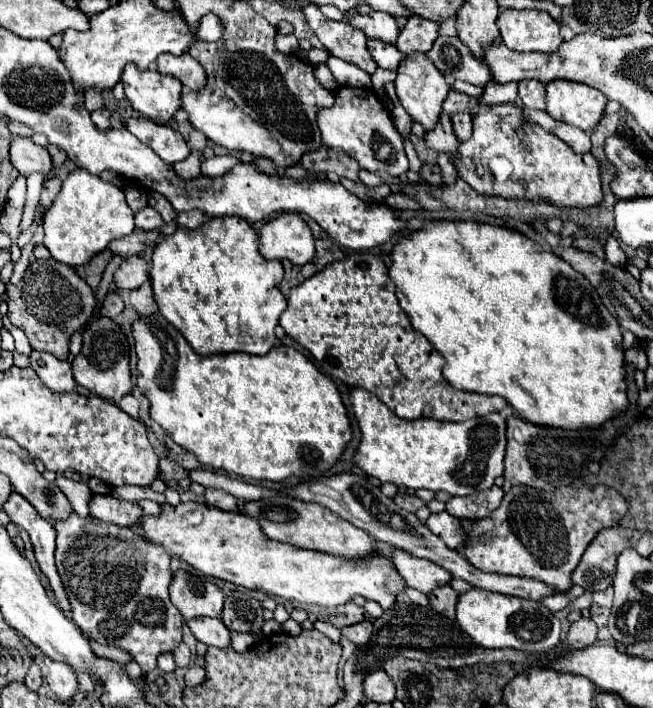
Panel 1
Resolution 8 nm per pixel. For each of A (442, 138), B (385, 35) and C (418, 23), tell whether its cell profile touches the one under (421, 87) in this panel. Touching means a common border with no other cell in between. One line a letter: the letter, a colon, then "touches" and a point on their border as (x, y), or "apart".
A: touches (436, 123)
B: apart
C: touches (415, 52)

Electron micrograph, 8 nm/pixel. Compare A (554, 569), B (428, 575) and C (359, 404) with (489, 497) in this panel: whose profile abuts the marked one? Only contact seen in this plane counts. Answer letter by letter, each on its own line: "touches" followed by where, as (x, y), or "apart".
A: touches (487, 516)
B: apart
C: touches (474, 493)

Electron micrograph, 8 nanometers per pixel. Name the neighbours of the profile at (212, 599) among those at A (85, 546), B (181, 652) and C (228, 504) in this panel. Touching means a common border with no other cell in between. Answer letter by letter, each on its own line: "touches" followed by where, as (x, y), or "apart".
A: touches (172, 602)
B: apart
C: apart

